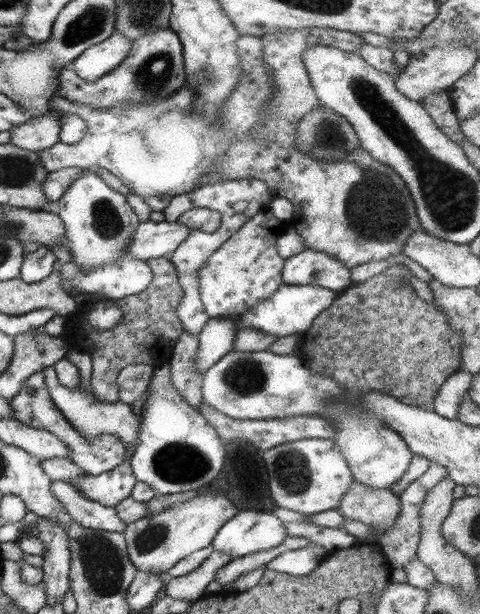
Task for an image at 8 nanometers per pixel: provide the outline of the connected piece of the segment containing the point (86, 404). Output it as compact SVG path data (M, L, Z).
M75 348L73 353L69 353L69 361L79 370L79 383L73 390L57 382L57 376L55 375L53 366L43 367L43 369L41 369L41 372L43 372L43 380L45 380L45 388L47 388L47 392L49 392L49 398L51 398L53 406L65 416L65 420L67 420L67 422L77 430L80 437L83 437L86 441L94 439L94 437L101 433L109 433L110 435L119 437L123 447L131 444L132 446L130 446L130 448L134 449L134 445L138 442L136 436L139 432L140 416L133 413L130 404L121 403L119 401L113 403L100 402L95 399L91 391L91 386L89 386L91 356L89 356L87 352Z

